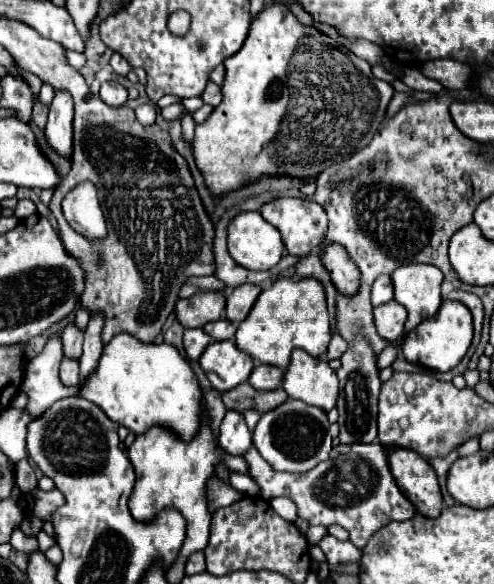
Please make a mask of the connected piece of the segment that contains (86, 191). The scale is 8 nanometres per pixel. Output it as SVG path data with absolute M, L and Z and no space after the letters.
M80 182L64 196L64 214L68 224L88 238L104 238L106 224L98 202L96 186L92 182Z

